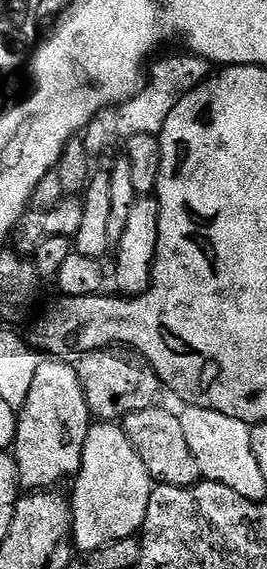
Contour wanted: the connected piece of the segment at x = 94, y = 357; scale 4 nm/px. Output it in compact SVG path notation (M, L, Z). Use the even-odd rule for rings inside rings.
M122 345L101 351L87 351L78 356L74 368L79 374L85 401L96 420L121 421L129 413L141 413L141 409L156 406L158 399L155 398L161 392L161 384L149 361L138 351Z

